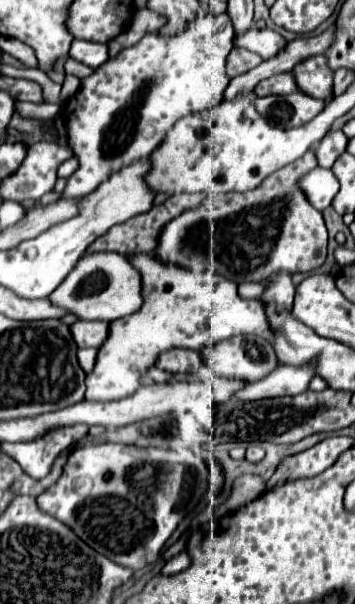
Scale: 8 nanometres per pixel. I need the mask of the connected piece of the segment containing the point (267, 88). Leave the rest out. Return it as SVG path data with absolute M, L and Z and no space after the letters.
M293 73L273 75L273 77L261 81L255 87L255 93L259 97L265 97L265 95L289 95L289 93L295 93L295 91L299 91L299 89L297 89L297 83L295 83Z

